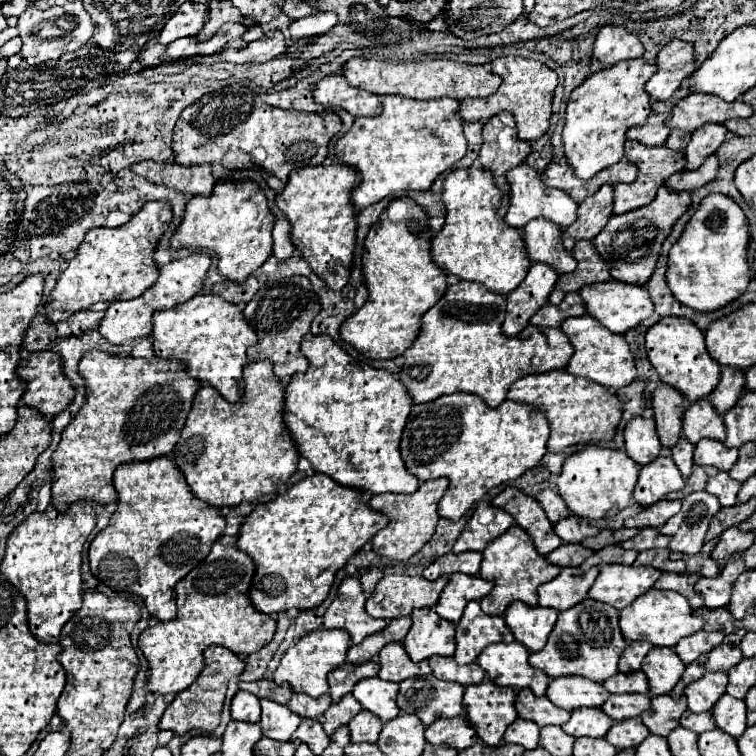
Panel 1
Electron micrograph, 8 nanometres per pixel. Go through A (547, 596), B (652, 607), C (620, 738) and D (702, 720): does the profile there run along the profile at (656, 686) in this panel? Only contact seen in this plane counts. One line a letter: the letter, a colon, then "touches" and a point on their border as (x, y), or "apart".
A: apart
B: touches (663, 646)
C: apart
D: apart

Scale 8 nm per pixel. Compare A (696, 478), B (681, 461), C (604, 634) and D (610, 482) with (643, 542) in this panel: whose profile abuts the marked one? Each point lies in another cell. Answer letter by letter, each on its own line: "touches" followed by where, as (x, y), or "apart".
A: apart
B: apart
C: apart
D: apart

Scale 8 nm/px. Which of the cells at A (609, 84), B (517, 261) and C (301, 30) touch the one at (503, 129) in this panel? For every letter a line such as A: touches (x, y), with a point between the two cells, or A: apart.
A: apart
B: touches (494, 179)
C: apart

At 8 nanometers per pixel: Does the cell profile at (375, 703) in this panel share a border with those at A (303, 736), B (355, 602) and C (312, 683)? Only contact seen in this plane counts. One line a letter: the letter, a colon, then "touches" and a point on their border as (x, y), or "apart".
A: apart
B: apart
C: apart

